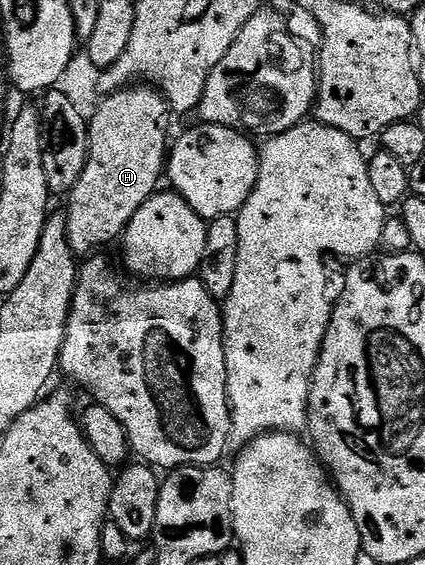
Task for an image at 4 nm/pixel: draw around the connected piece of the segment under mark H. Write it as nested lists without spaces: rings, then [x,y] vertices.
[[[130,84],[120,90],[112,91],[97,102],[88,119],[89,159],[83,168],[83,176],[79,176],[75,188],[67,195],[69,210],[64,213],[67,240],[74,254],[89,256],[100,251],[97,249],[107,245],[112,238],[120,239],[125,233],[127,224],[135,216],[135,212],[151,195],[158,193],[160,186],[157,185],[160,184],[161,178],[163,182],[163,175],[167,170],[165,129],[169,126],[169,109],[171,109],[169,99],[149,84]]]

